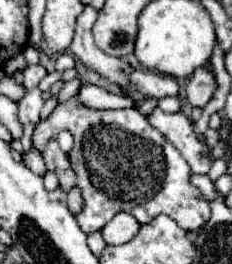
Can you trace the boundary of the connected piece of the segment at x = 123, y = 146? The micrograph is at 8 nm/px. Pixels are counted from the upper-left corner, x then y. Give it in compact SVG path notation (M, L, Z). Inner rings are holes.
M76 97L60 103L52 115L46 121L40 121L36 125L32 143L44 151L48 139L56 137L62 129L68 129L74 135L74 149L70 153L70 163L76 171L76 185L82 189L82 197L86 199L86 207L82 209L82 215L76 215L80 227L84 233L92 233L102 229L116 213L128 211L132 213L140 223L150 223L150 219L158 215L172 217L184 231L200 231L206 221L210 219L210 207L206 199L202 197L200 189L192 185L190 181L190 165L186 159L182 159L180 151L150 123L140 115L136 109L118 109L118 111L96 111L82 107Z

